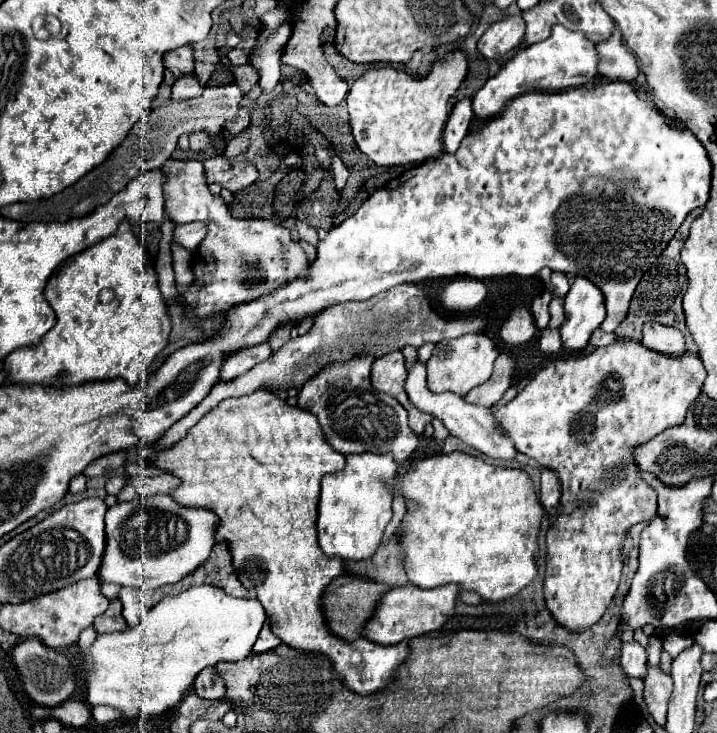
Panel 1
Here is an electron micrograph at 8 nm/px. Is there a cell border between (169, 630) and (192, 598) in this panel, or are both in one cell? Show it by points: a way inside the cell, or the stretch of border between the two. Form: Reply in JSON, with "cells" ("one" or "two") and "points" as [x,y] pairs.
{"cells":"one","points":[[178,613]]}

